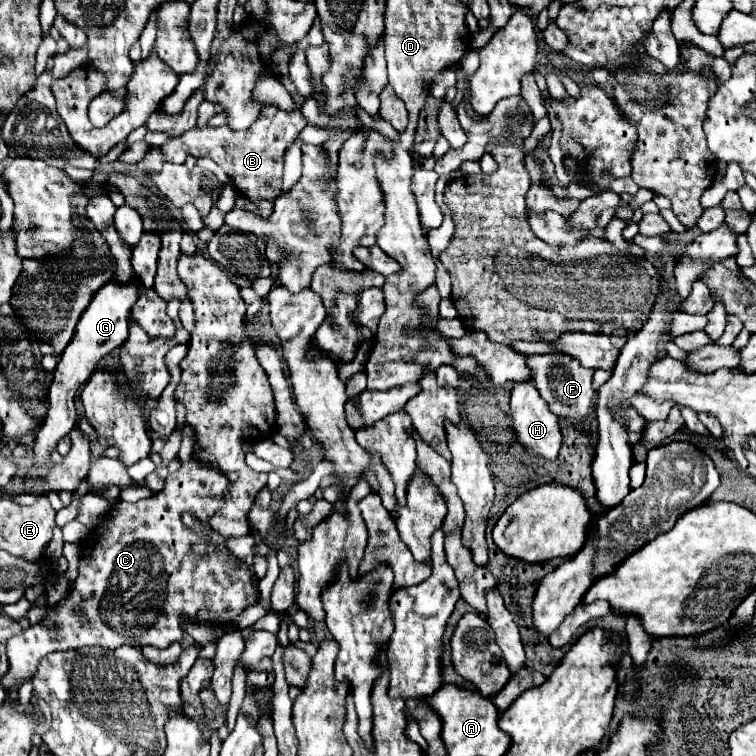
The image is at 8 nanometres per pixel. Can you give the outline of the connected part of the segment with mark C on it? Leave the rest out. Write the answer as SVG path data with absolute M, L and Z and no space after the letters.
M187 461L181 465L181 469L177 469L175 473L167 475L167 485L161 493L157 493L155 497L149 497L149 499L141 499L137 503L125 503L125 501L117 501L113 503L109 515L89 533L85 545L83 545L83 557L81 557L81 563L79 563L79 577L73 581L71 585L71 591L69 591L69 597L65 601L61 601L57 607L49 607L45 619L39 623L39 625L33 625L29 629L25 629L19 637L11 637L7 641L7 657L9 657L9 675L5 675L5 679L1 679L1 683L5 683L5 687L13 687L13 685L19 685L27 679L31 679L37 671L37 665L39 661L53 653L53 651L67 651L67 649L79 649L79 647L87 647L87 645L97 645L97 647L103 647L103 649L117 649L121 645L131 645L131 647L143 647L143 645L153 645L157 649L165 649L169 647L173 641L181 641L183 637L183 629L181 629L181 623L185 621L207 621L207 623L231 623L239 613L243 613L249 605L253 605L257 601L257 593L255 593L255 587L253 587L253 581L251 581L251 573L249 573L249 565L247 563L241 563L239 567L233 565L233 555L223 547L223 541L225 537L223 535L217 535L215 531L207 533L207 537L201 537L197 533L193 533L191 529L187 529L181 521L181 515L183 513L191 513L193 517L197 517L203 525L209 527L209 517L217 513L217 507L221 507L221 495L225 493L225 487L227 487L227 479L225 475L217 475L217 471L209 471L207 467L201 467L201 463L197 461Z

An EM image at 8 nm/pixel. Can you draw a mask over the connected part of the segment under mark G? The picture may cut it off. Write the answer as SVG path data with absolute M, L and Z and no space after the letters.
M109 281L107 285L103 285L95 293L93 301L89 303L85 313L81 315L81 319L77 323L75 337L71 339L71 343L67 345L67 349L59 357L57 369L53 373L53 383L49 387L49 411L47 411L47 417L39 429L39 435L37 435L37 445L33 451L35 467L31 471L39 471L41 467L45 467L51 451L57 447L57 441L61 437L65 437L77 425L77 411L75 411L73 397L75 397L77 389L89 379L89 375L99 365L99 361L127 339L127 335L129 335L129 311L133 307L135 299L137 299L137 283L119 285L115 281Z

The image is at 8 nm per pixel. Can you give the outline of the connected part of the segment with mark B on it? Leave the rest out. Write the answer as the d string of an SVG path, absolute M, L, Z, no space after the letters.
M269 105L261 111L259 119L245 131L229 131L229 127L191 129L181 137L159 145L159 149L163 153L163 161L169 163L179 163L179 155L209 157L227 173L227 177L235 183L237 191L247 199L251 199L253 203L275 201L281 191L283 155L293 145L305 125L307 119L299 111L281 111Z

